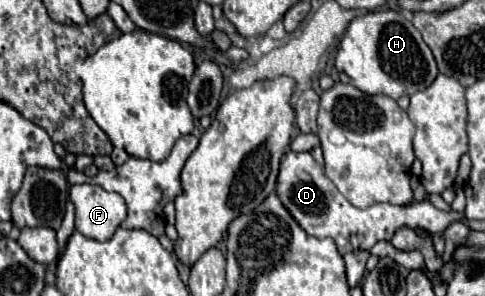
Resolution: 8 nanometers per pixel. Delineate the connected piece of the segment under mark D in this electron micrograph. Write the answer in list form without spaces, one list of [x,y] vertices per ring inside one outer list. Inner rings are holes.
[[[286,152],[280,164],[276,194],[282,200],[284,208],[294,216],[298,226],[316,238],[332,238],[338,246],[340,254],[346,252],[365,250],[380,242],[380,240],[392,240],[394,232],[400,228],[410,230],[426,230],[428,234],[444,232],[452,222],[458,222],[464,218],[464,212],[442,212],[434,208],[428,200],[412,204],[412,206],[394,206],[394,204],[372,204],[370,208],[354,208],[332,184],[332,180],[326,176],[324,168],[316,164],[310,152]]]

